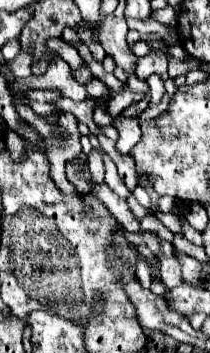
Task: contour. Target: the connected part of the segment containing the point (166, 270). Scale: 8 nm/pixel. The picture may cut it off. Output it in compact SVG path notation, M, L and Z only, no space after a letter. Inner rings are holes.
M150 232L158 242L160 242L160 254L158 254L158 260L160 260L160 278L162 282L166 284L166 288L174 288L174 286L180 286L184 280L182 280L182 272L180 272L180 264L178 260L174 258L174 246L166 240L162 240L156 232Z

